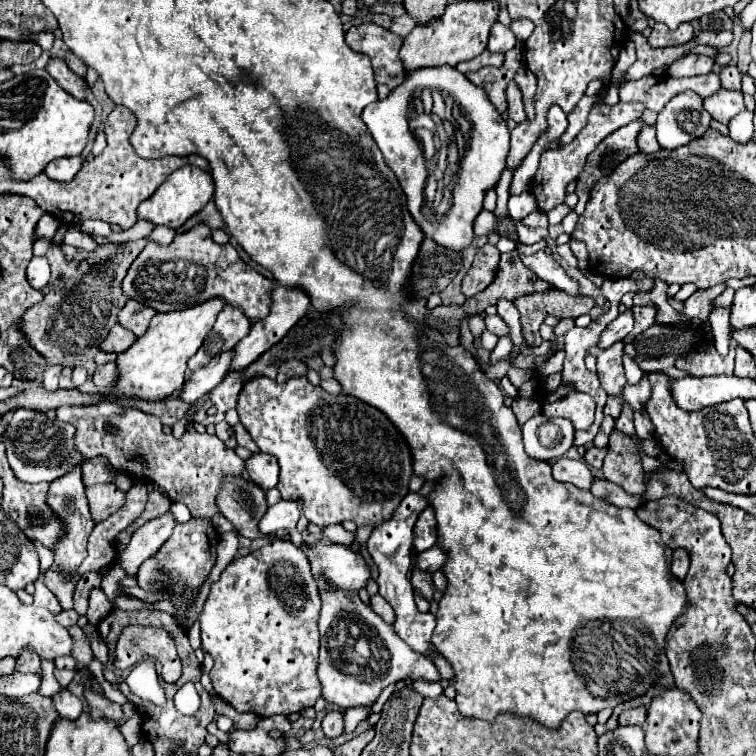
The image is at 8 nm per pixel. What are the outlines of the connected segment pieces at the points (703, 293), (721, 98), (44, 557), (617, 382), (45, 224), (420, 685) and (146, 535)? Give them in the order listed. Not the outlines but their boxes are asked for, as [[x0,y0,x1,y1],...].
[[683,284,726,320],[705,90,745,124],[32,541,54,578],[587,342,627,396],[37,214,59,238],[413,680,443,698],[117,510,177,576]]

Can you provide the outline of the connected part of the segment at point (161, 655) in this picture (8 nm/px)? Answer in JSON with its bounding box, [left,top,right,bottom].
[115,626,181,682]

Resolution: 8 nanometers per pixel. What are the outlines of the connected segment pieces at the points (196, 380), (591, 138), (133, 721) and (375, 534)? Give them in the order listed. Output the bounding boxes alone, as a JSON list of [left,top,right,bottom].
[[181,348,233,404],[531,102,645,212],[121,712,142,747],[367,492,435,656]]

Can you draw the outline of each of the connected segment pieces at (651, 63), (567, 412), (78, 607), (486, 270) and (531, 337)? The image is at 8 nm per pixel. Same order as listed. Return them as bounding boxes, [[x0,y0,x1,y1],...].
[[625,32,687,80],[543,392,595,430],[75,572,101,614],[461,244,499,296],[515,288,595,346]]

